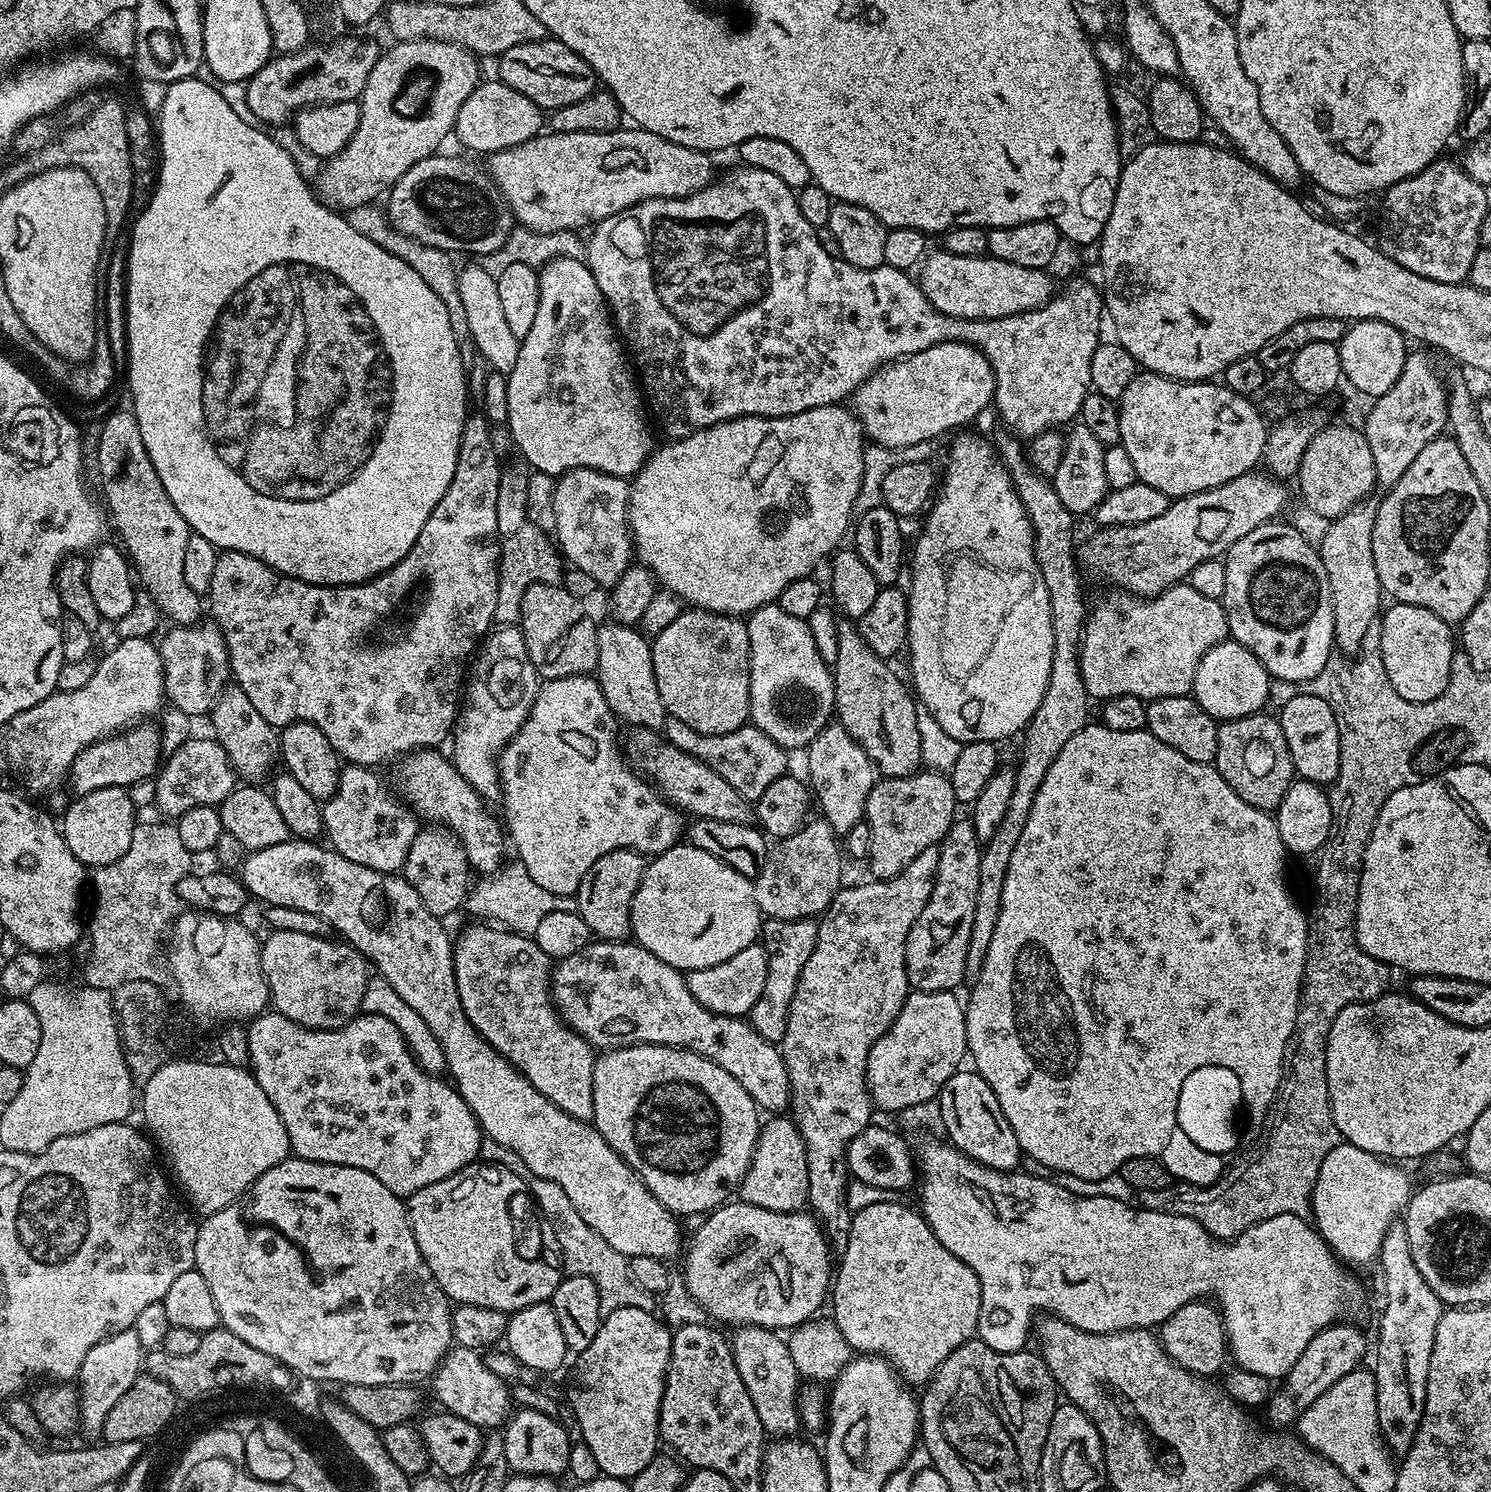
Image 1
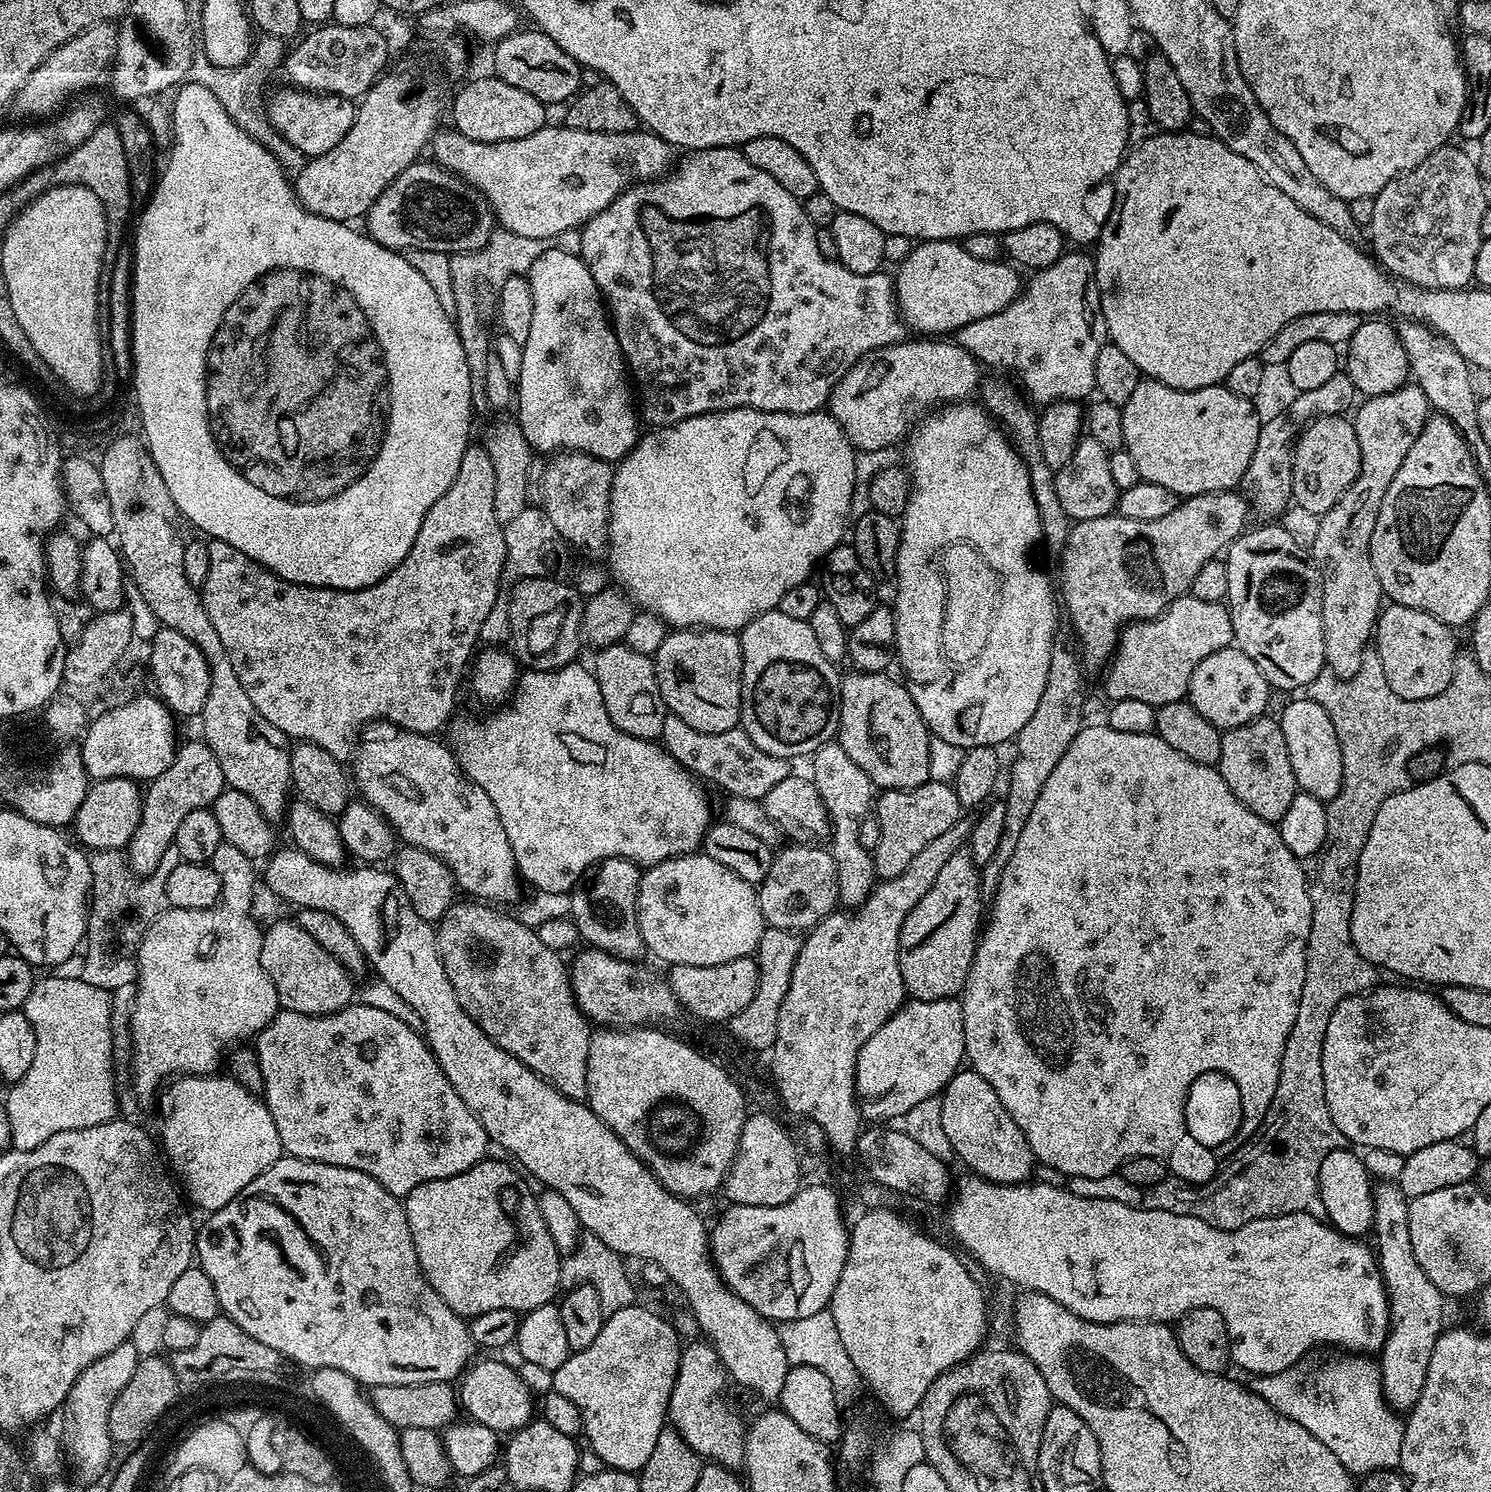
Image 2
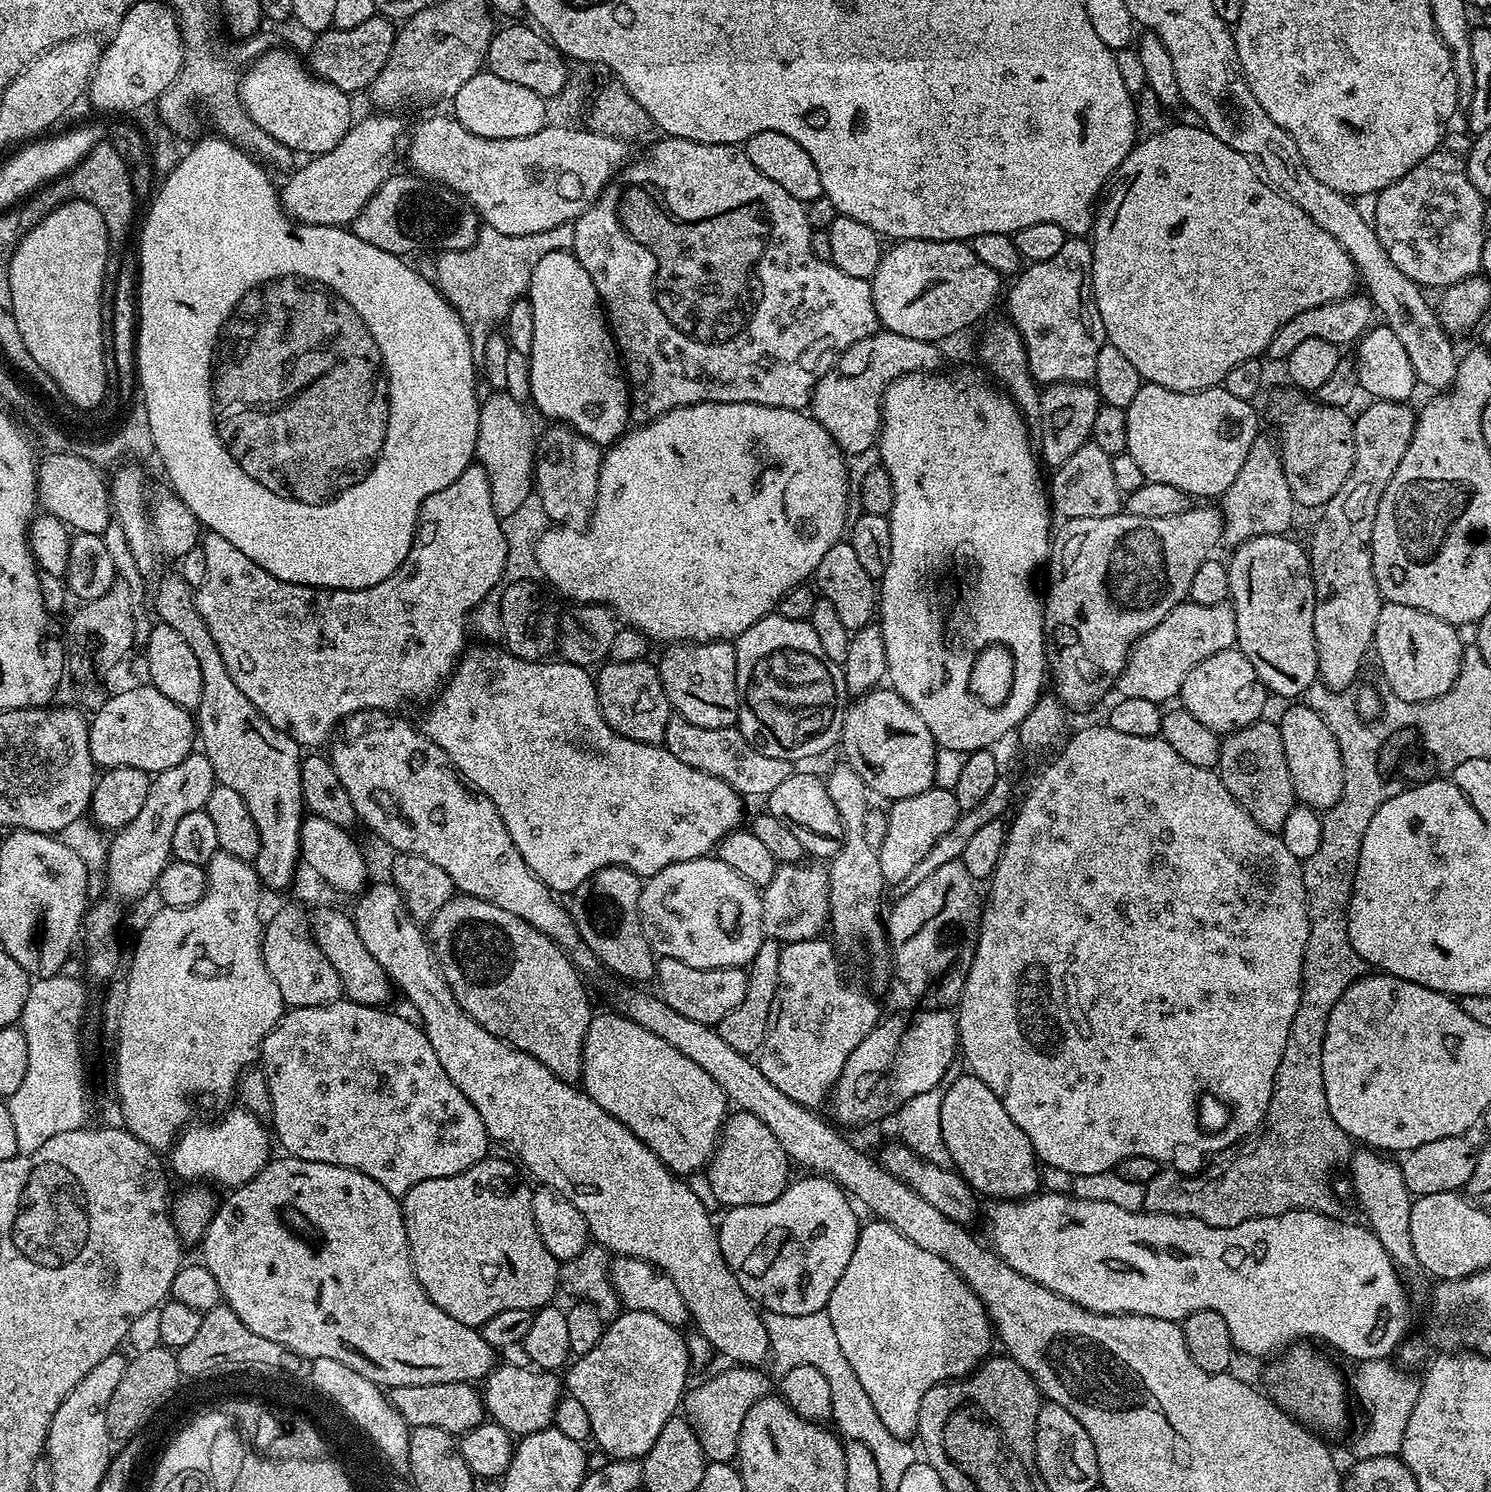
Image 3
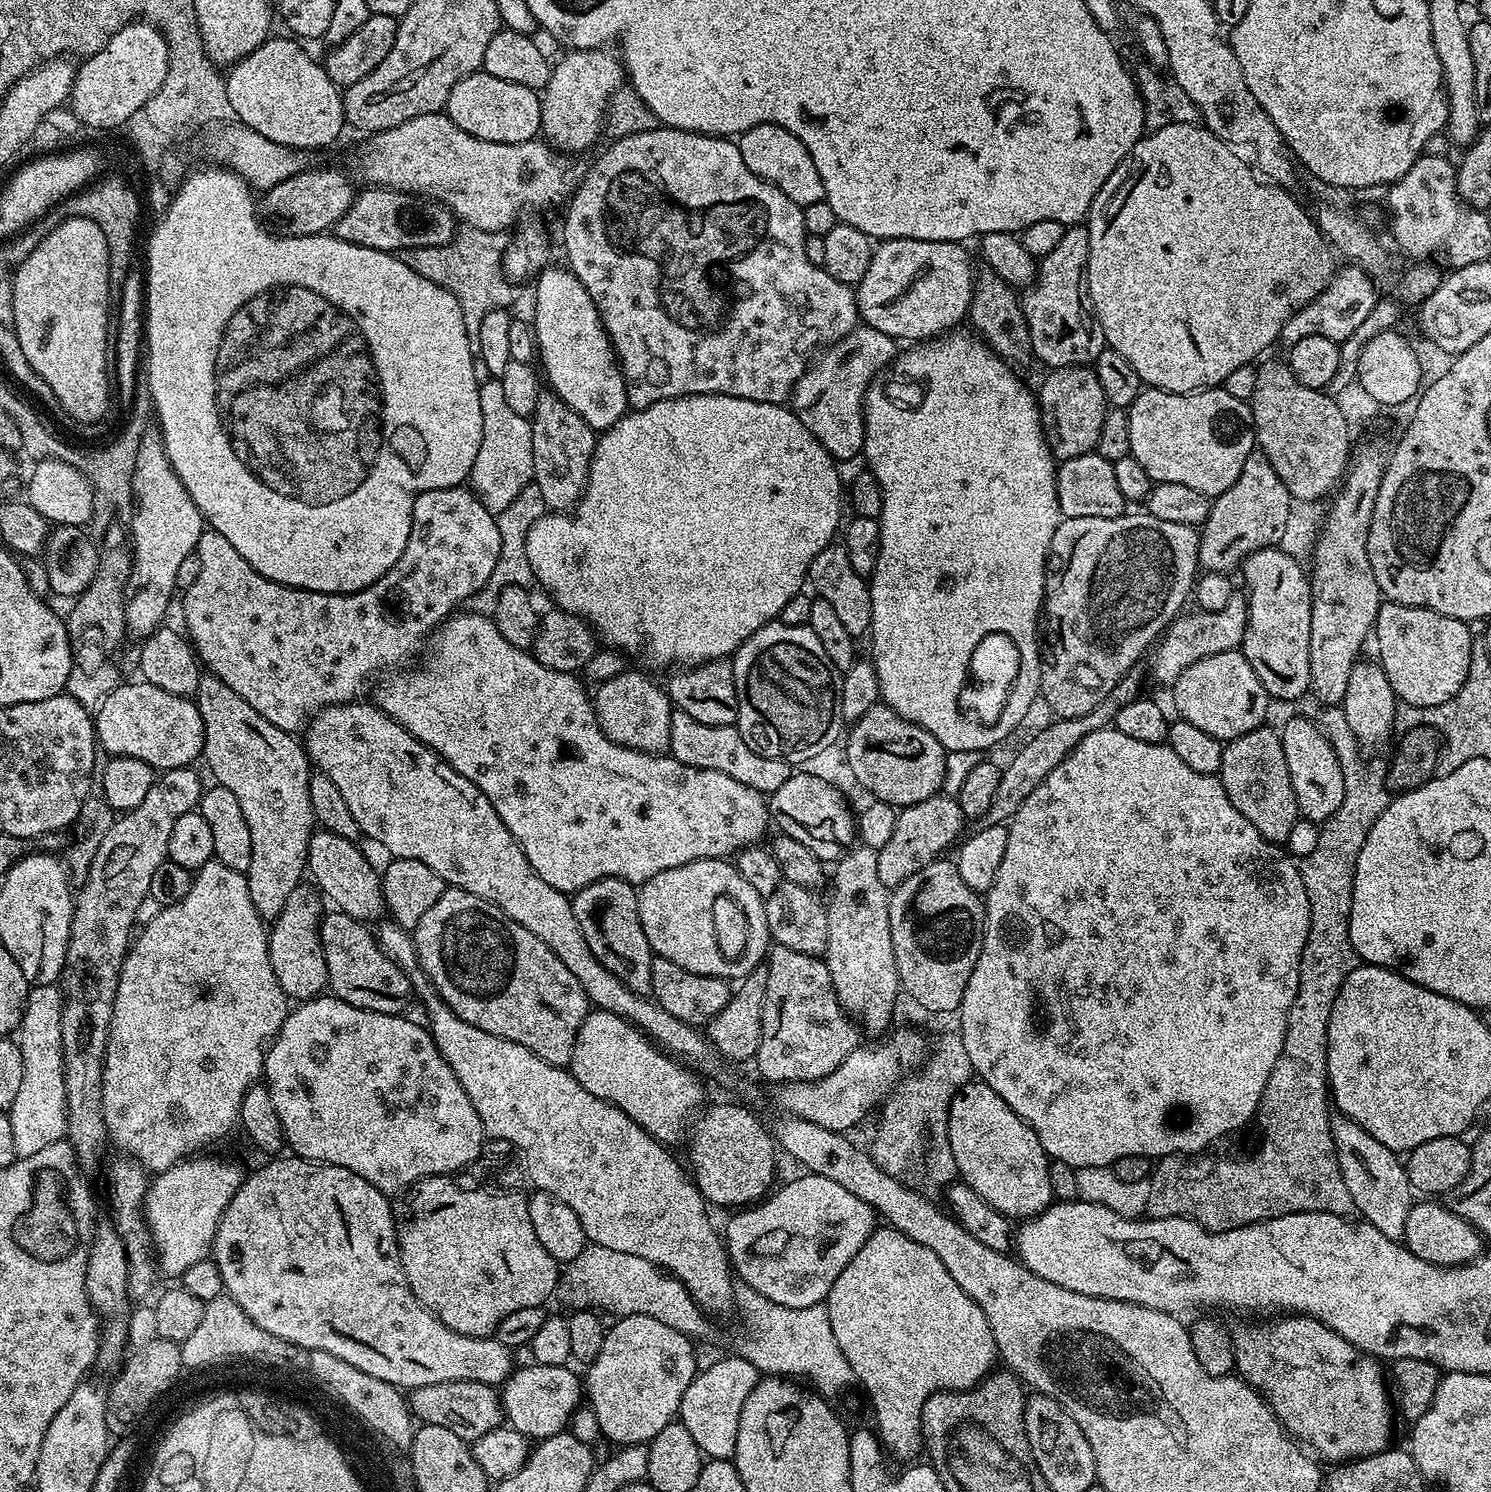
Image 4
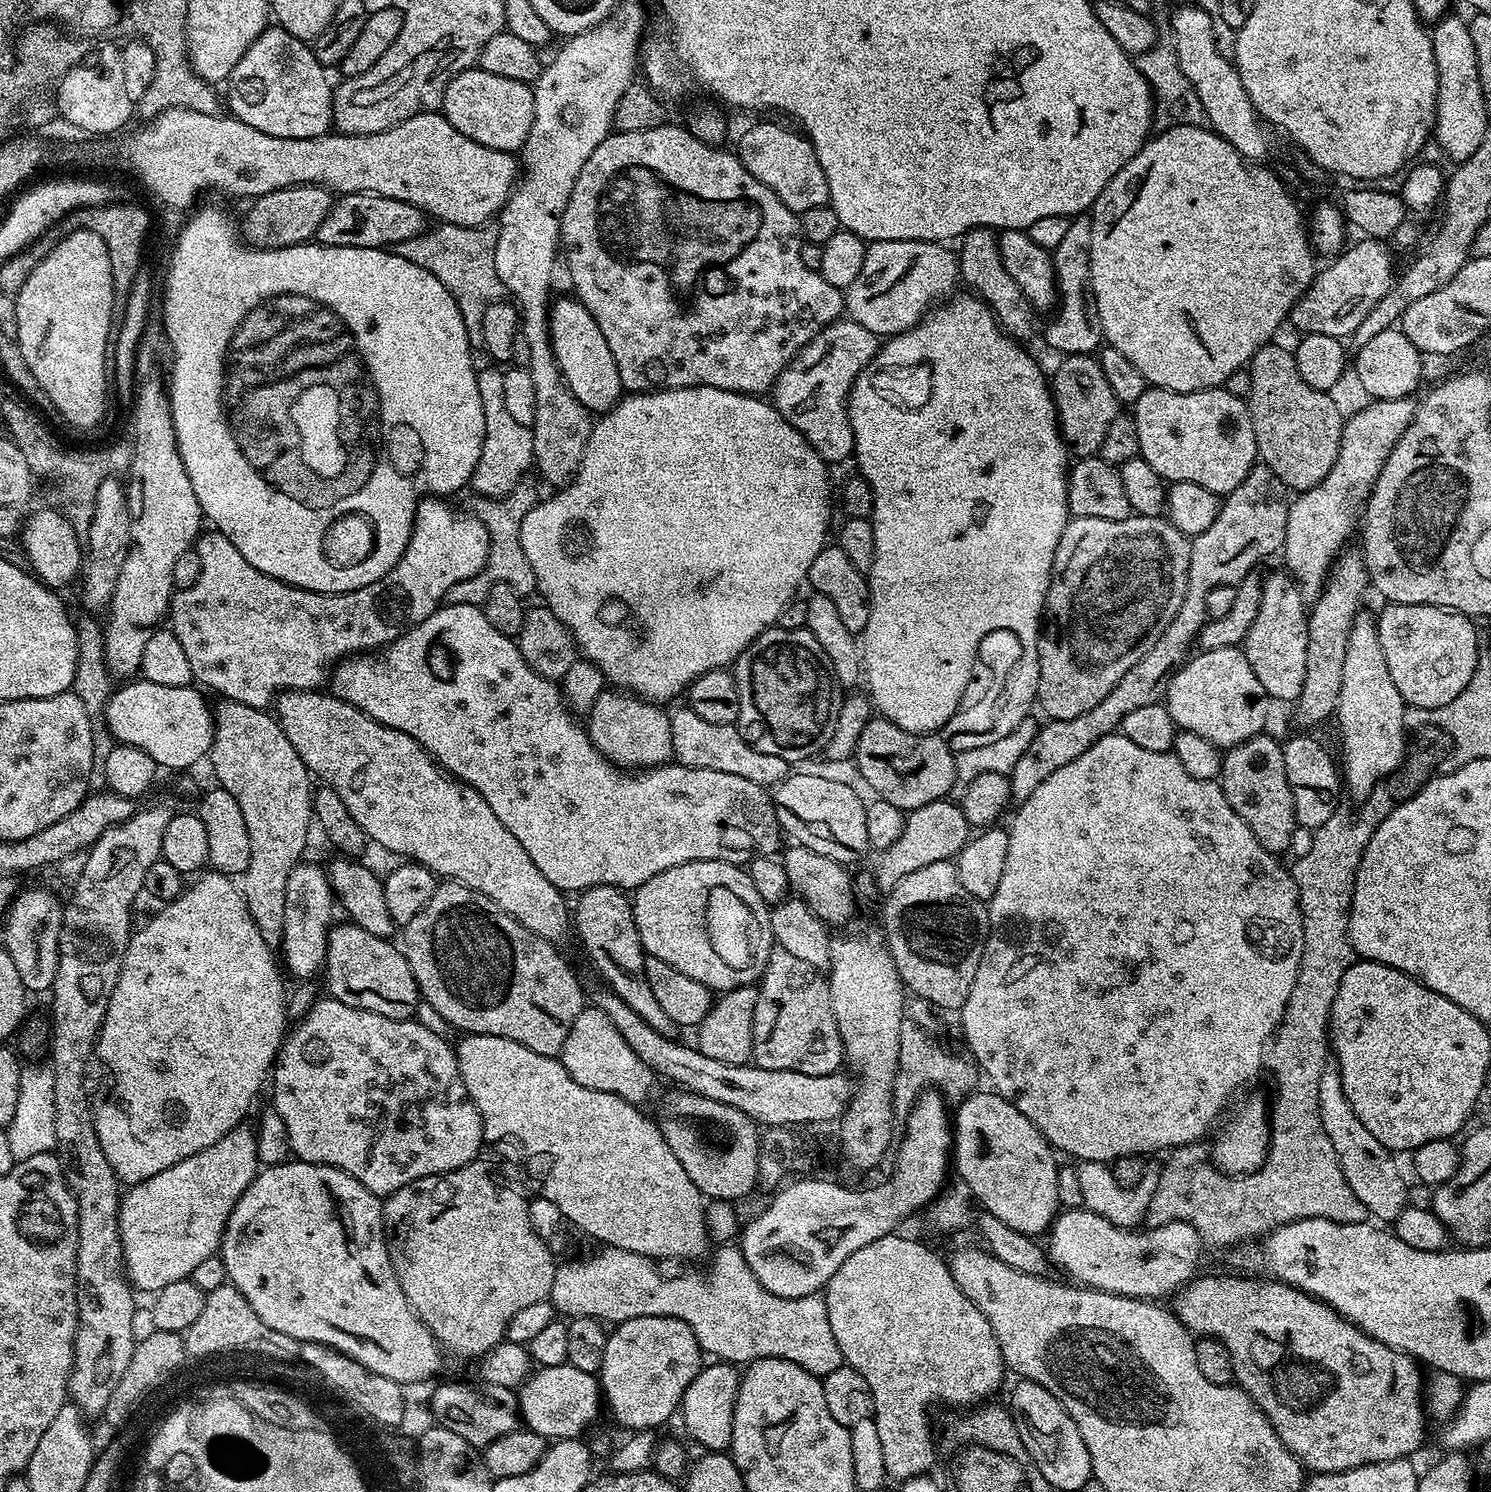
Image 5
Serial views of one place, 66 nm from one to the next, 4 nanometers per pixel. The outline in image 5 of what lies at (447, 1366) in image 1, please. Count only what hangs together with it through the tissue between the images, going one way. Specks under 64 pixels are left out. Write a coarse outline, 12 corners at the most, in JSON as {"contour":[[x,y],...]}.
{"contour":[[570,1363],[520,1385],[523,1427],[583,1437],[602,1412],[599,1379]]}

